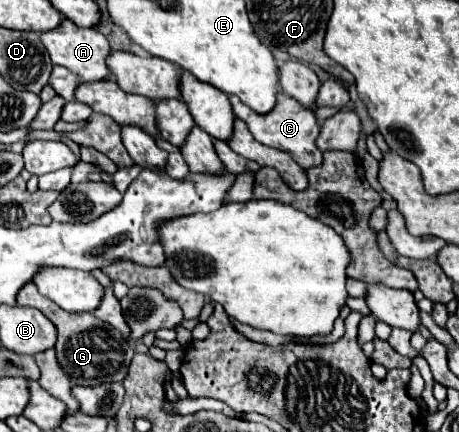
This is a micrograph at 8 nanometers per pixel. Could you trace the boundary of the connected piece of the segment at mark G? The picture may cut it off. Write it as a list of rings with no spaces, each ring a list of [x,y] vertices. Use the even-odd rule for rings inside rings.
[[[26,283],[22,291],[18,291],[18,305],[24,307],[36,307],[40,309],[54,325],[58,331],[58,341],[54,345],[56,357],[60,367],[66,371],[70,377],[72,385],[100,385],[100,383],[110,383],[110,381],[124,381],[130,361],[134,357],[134,349],[130,343],[108,323],[96,319],[92,313],[68,313],[62,311],[56,303],[40,295],[38,287],[34,283]]]

